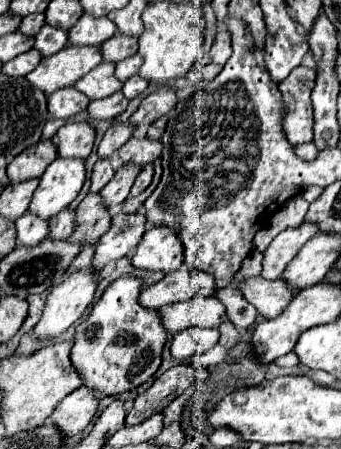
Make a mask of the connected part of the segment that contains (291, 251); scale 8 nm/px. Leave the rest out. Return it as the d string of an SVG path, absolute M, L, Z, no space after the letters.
M303 222L299 228L289 228L289 230L283 230L281 234L277 234L275 240L263 252L261 276L265 280L277 280L283 274L285 266L297 256L301 246L317 232L319 232L317 226Z

